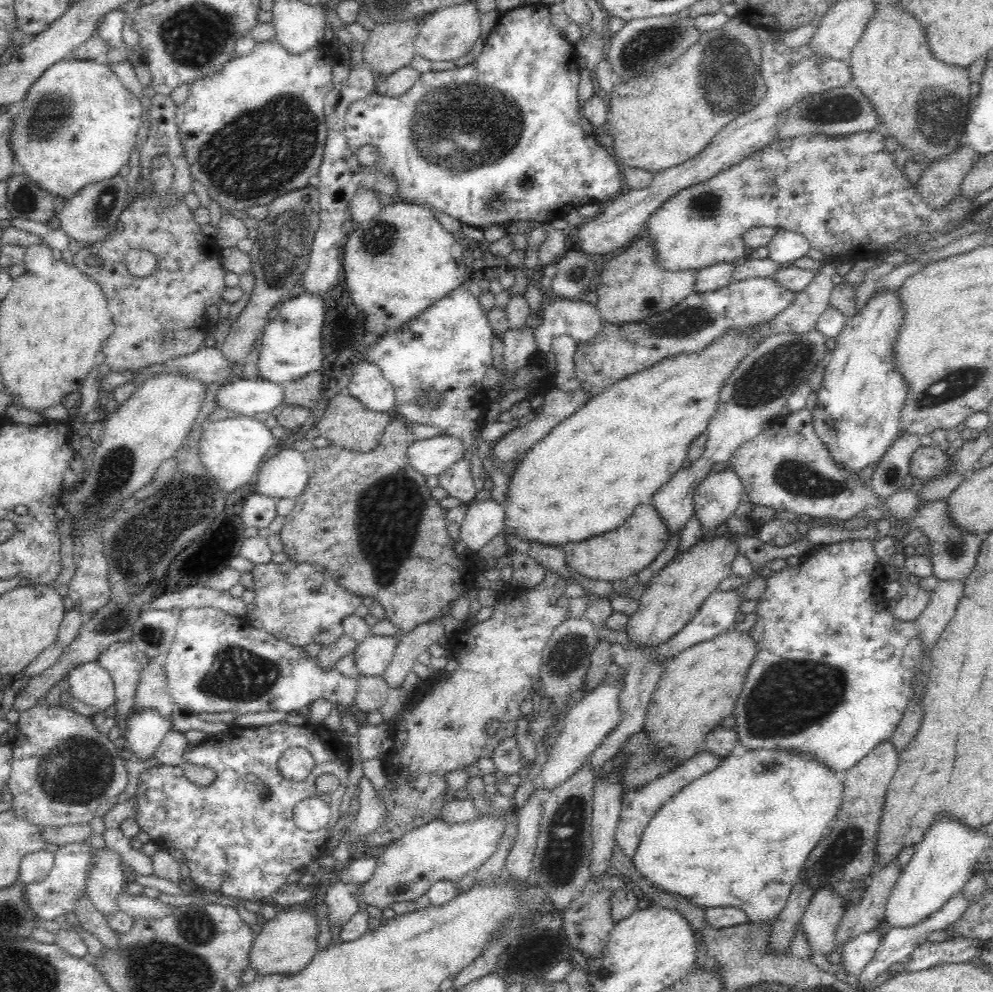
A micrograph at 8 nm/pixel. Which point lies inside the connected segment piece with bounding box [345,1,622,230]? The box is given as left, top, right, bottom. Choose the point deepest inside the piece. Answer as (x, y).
(498, 140)

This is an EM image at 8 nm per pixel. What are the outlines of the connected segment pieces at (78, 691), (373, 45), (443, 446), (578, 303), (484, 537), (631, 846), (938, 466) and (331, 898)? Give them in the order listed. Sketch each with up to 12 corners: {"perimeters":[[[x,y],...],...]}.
{"perimeters":[[[97,661],[67,675],[69,694],[97,710],[115,704],[110,673]],[[421,19],[374,24],[363,60],[377,77],[410,65]],[[440,435],[418,440],[407,461],[424,476],[442,474],[465,455]],[[583,297],[546,301],[535,328],[537,350],[554,337],[593,339],[601,329],[596,305]],[[491,498],[473,500],[459,539],[480,550],[504,529],[505,511]],[[701,751],[623,794],[615,842],[634,859],[650,818],[724,758]],[[939,446],[912,453],[909,473],[928,482],[953,469]],[[338,880],[324,892],[330,926],[359,912],[352,890]]]}

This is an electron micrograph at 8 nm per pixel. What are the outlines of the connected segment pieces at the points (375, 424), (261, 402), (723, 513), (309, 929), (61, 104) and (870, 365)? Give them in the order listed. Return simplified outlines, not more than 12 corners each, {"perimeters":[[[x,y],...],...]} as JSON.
{"perimeters":[[[342,388],[319,418],[319,436],[374,450],[392,420]],[[232,380],[216,394],[220,409],[270,415],[284,400],[281,384]],[[732,467],[713,470],[693,493],[700,541],[714,537],[742,502]],[[313,906],[277,911],[250,946],[259,976],[298,974],[318,952]],[[106,62],[48,67],[12,117],[64,199],[130,160],[143,106]],[[898,289],[876,291],[829,353],[813,428],[859,473],[899,432]]]}

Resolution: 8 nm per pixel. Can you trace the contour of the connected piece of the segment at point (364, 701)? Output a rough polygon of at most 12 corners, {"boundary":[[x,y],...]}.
{"boundary":[[359,675],[354,705],[366,714],[386,703],[383,675]]}

